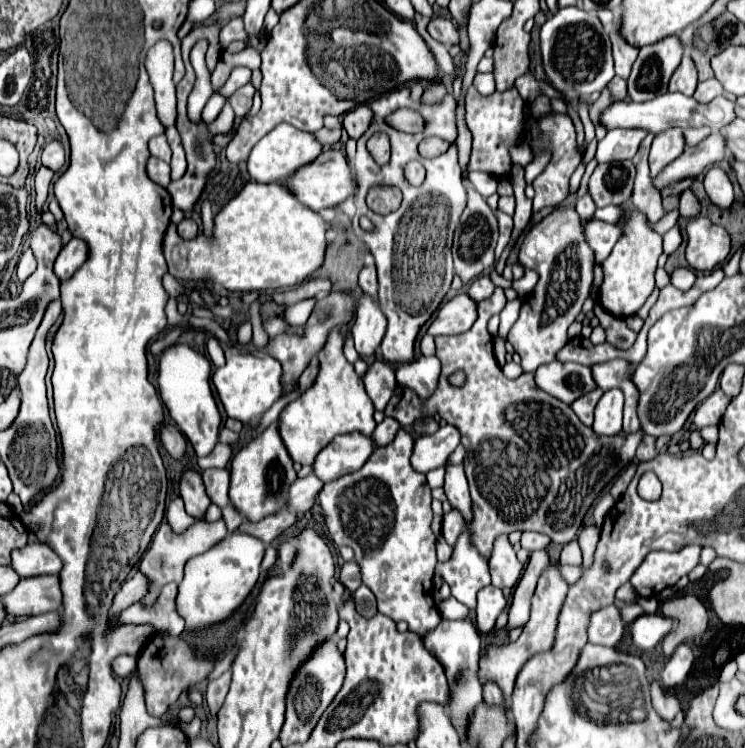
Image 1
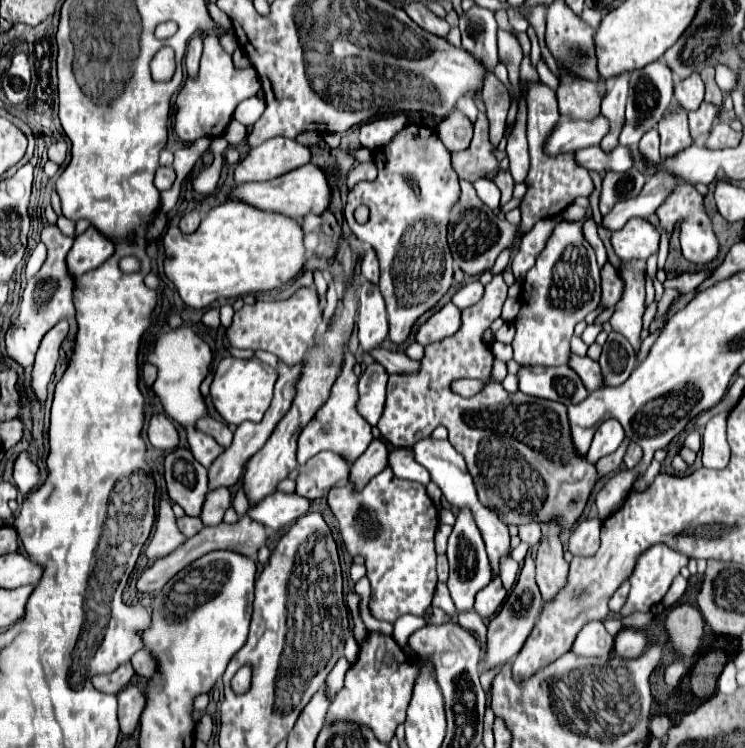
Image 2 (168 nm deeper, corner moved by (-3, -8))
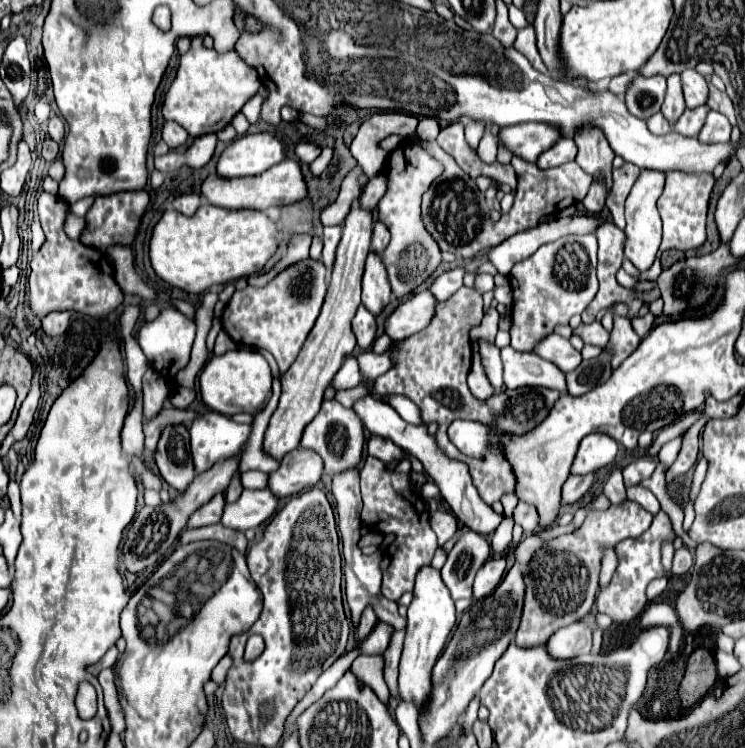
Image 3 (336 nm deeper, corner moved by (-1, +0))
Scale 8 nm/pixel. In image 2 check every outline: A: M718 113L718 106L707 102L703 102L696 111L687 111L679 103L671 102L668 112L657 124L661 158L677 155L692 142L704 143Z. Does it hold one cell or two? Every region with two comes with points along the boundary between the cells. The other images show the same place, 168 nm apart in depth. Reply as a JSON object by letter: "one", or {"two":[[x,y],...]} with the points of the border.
{"A":{"two":[[689,111],[687,113],[688,129],[693,141]]}}

